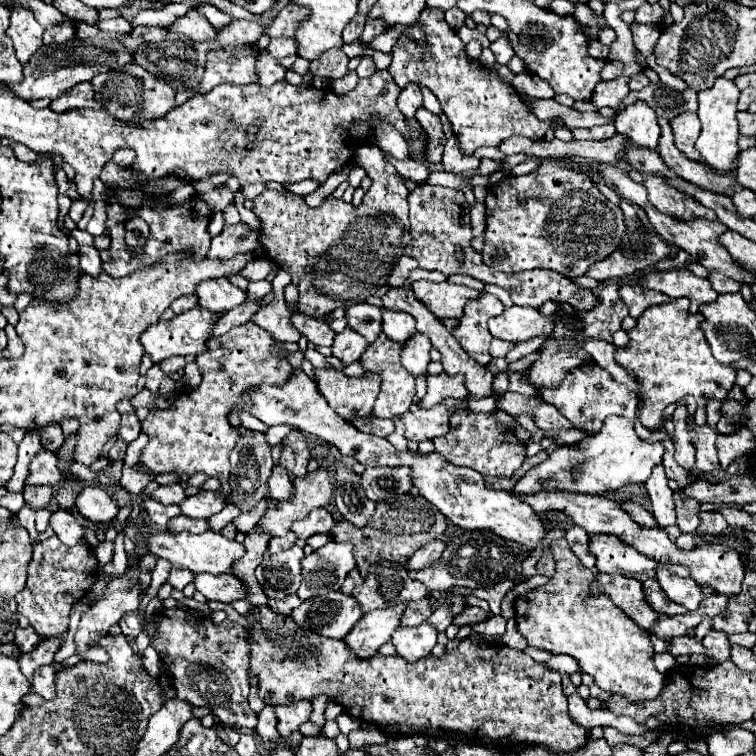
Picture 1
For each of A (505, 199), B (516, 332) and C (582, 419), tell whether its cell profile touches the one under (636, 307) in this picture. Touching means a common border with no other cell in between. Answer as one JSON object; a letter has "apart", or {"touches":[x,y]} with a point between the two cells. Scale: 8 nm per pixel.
{"A":"apart","B":"apart","C":"apart"}

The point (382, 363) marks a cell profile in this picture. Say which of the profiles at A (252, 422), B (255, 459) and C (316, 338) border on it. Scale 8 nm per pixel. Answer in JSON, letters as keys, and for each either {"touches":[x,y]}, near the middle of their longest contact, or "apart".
{"A":"apart","B":"apart","C":"apart"}

